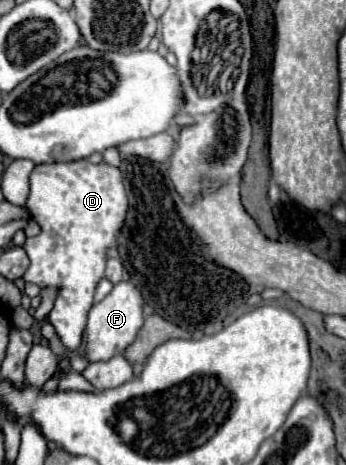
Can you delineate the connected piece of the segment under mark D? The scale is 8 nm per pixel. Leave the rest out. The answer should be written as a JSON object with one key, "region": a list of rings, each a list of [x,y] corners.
{"region":[[[76,160],[70,164],[38,164],[30,174],[26,210],[40,226],[40,234],[26,238],[24,250],[30,258],[30,268],[24,280],[40,288],[56,290],[48,320],[66,350],[66,354],[58,356],[58,372],[42,386],[42,392],[52,394],[58,390],[60,378],[72,370],[70,356],[82,344],[86,316],[94,304],[94,290],[104,278],[108,250],[116,246],[116,238],[126,220],[128,196],[120,170],[106,162],[90,164],[88,160]]]}

